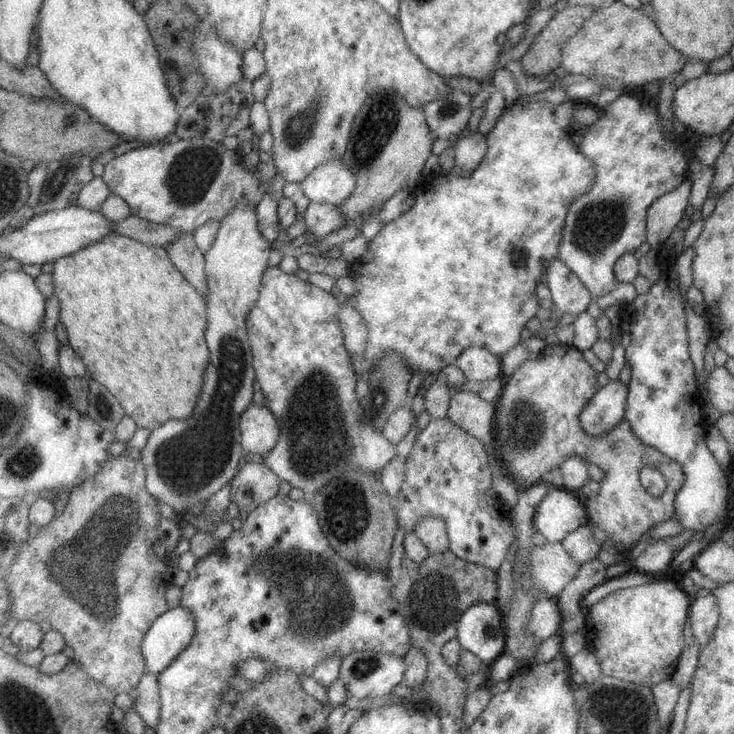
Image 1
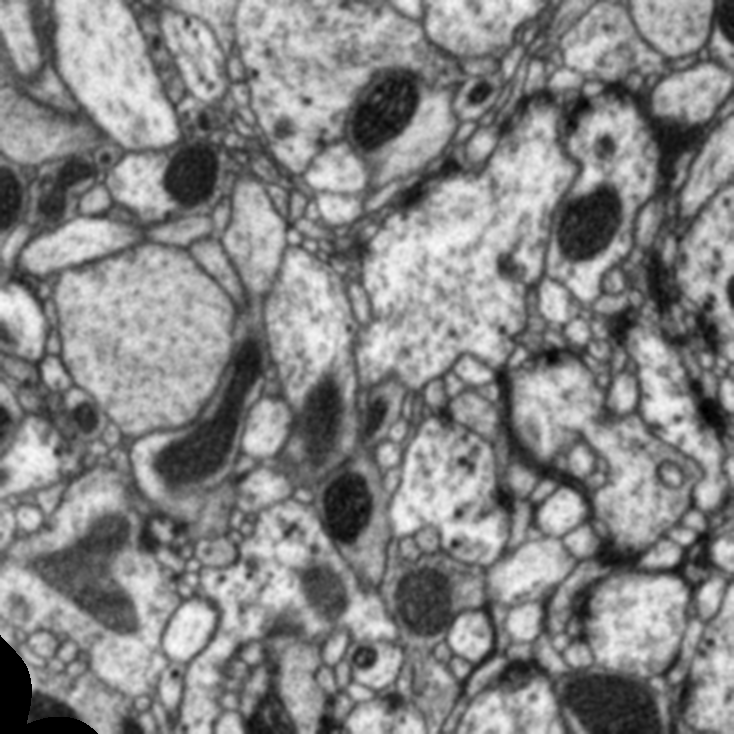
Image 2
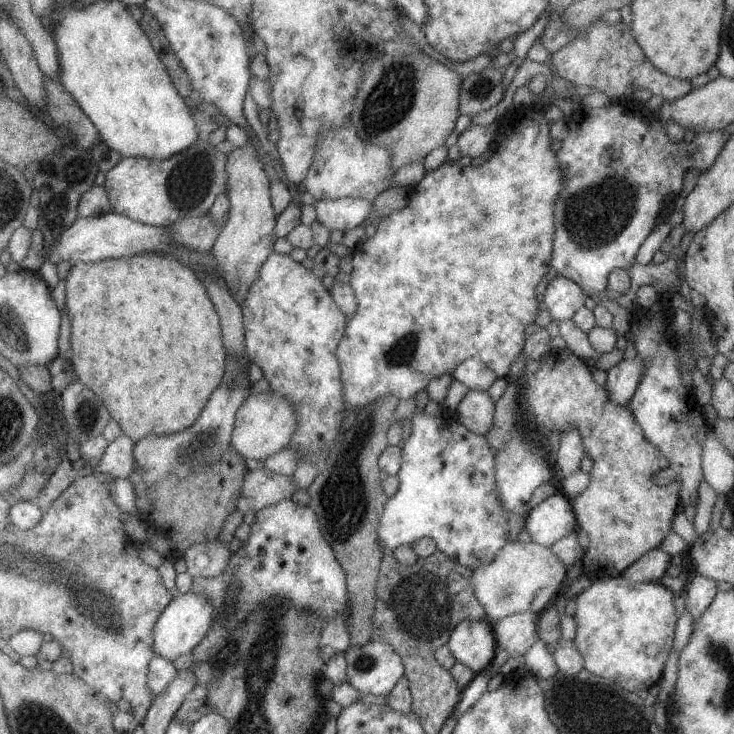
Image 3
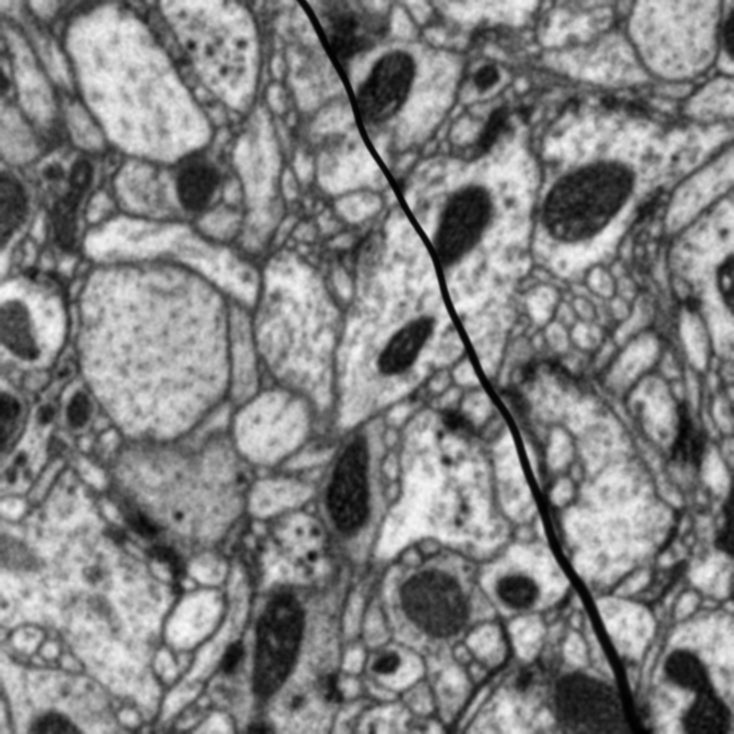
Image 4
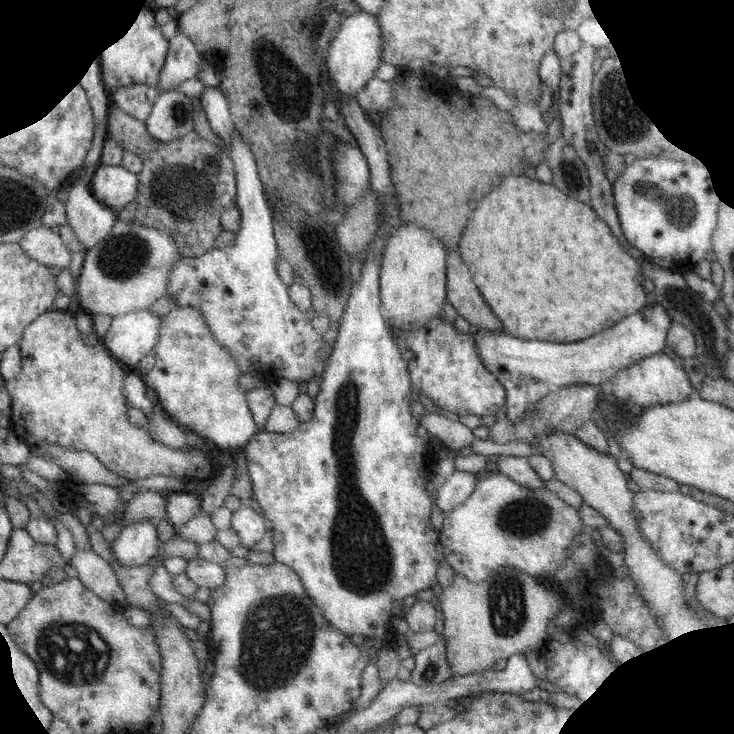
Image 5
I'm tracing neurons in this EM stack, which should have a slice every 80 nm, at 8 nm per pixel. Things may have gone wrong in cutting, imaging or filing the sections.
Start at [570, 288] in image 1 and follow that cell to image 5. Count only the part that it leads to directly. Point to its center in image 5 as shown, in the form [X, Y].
[247, 523]

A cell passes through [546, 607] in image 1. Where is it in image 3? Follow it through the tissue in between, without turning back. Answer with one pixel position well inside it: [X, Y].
[515, 634]

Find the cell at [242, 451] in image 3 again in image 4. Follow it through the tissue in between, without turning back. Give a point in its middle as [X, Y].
[269, 426]

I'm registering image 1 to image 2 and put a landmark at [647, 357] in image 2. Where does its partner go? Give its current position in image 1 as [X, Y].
[644, 352]

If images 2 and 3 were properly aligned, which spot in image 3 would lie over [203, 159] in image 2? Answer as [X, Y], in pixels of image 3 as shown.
[209, 158]

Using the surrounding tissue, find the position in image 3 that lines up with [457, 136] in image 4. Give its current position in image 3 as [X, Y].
[467, 141]

